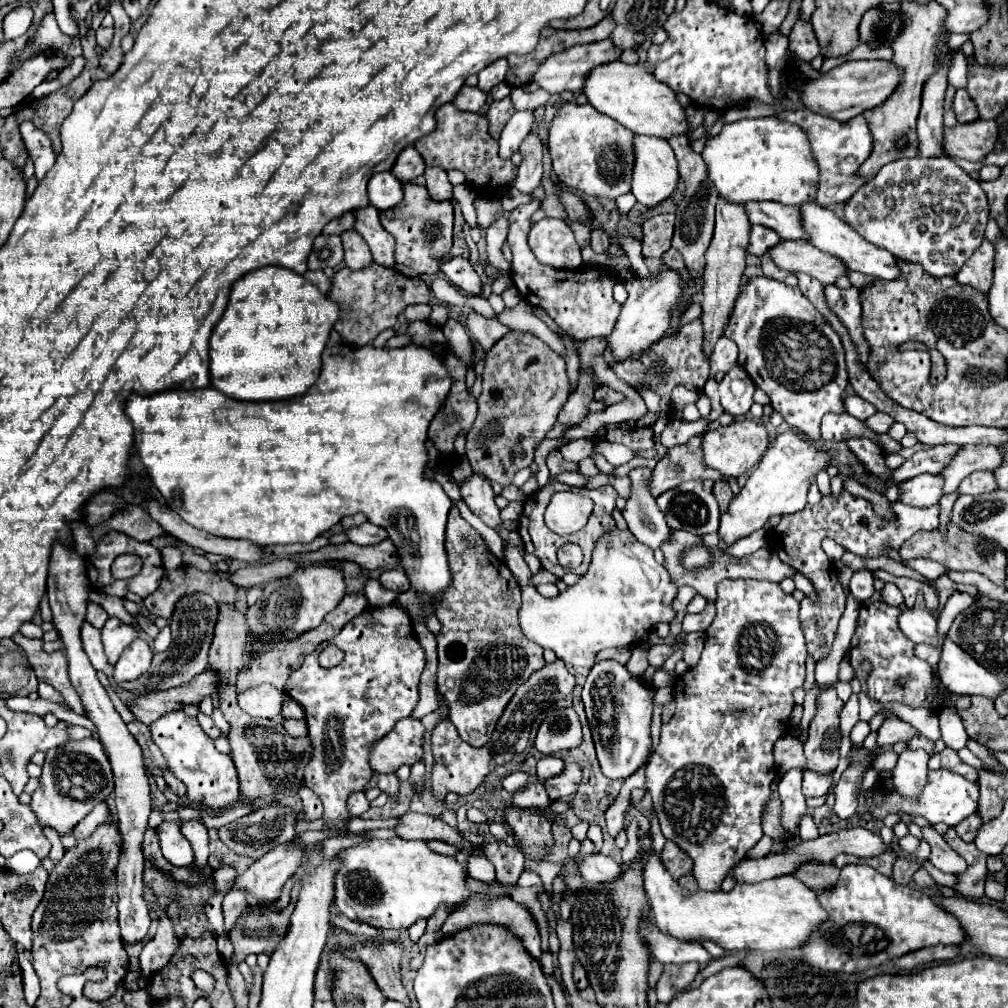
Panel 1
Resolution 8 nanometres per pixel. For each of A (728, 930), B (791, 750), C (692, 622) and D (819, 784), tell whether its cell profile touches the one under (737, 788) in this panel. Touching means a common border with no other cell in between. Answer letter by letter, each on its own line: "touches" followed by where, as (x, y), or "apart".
A: touches (708, 889)
B: touches (772, 752)
C: touches (713, 617)
D: apart

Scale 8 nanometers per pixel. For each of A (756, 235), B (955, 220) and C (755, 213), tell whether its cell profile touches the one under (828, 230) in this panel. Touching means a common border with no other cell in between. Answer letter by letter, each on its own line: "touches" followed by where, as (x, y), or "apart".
A: apart
B: touches (868, 240)
C: touches (801, 222)

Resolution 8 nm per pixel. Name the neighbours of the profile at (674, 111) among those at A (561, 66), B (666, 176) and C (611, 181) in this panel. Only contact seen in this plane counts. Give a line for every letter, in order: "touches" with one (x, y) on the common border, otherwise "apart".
A: touches (594, 68)
B: touches (651, 135)
C: touches (610, 117)

